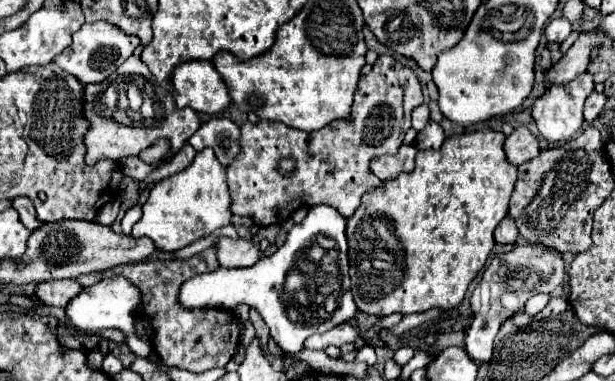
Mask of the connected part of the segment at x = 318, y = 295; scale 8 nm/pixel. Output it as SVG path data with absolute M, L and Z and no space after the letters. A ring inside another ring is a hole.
M312 206L308 216L296 224L288 236L286 242L272 254L262 256L256 266L248 268L216 268L216 272L198 274L190 280L186 280L180 288L180 306L182 308L234 308L236 304L248 304L250 308L258 310L258 314L264 318L264 322L270 328L270 336L276 340L276 344L288 352L298 354L302 350L302 342L318 332L326 332L328 328L334 328L338 324L344 324L354 318L358 312L352 296L352 280L350 280L350 264L348 264L348 242L346 242L346 220L334 210L326 206Z

